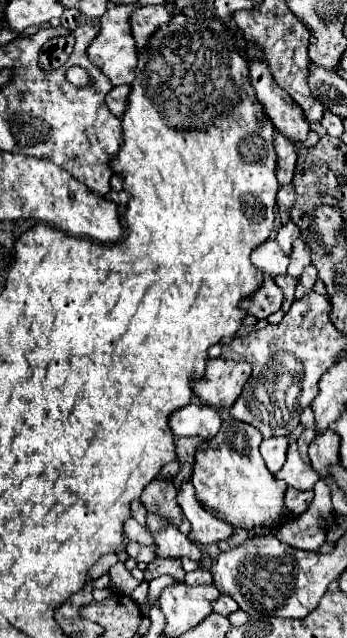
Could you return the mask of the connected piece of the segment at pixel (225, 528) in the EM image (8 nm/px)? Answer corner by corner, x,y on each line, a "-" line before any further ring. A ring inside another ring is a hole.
183,483
181,491
177,493
177,503
181,505
185,517
191,523
191,531
187,537
197,545
211,545
225,539
231,539
235,535
235,527
231,523
225,523
223,519
215,517
211,511
207,511
199,499
195,499
195,491
191,483

